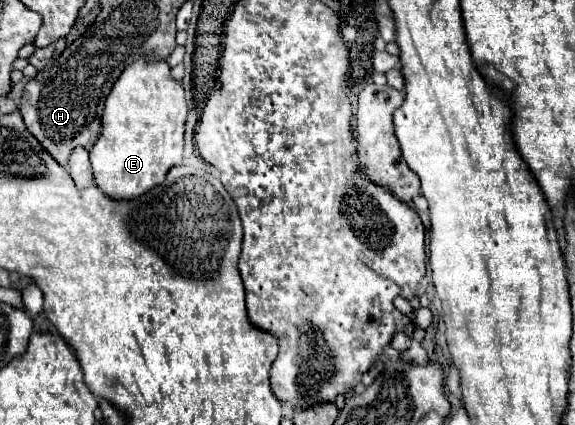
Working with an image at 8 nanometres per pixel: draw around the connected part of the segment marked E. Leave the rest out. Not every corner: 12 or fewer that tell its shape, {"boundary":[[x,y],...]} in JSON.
{"boundary":[[167,60],[129,64],[89,150],[129,200],[181,164],[187,112]]}

